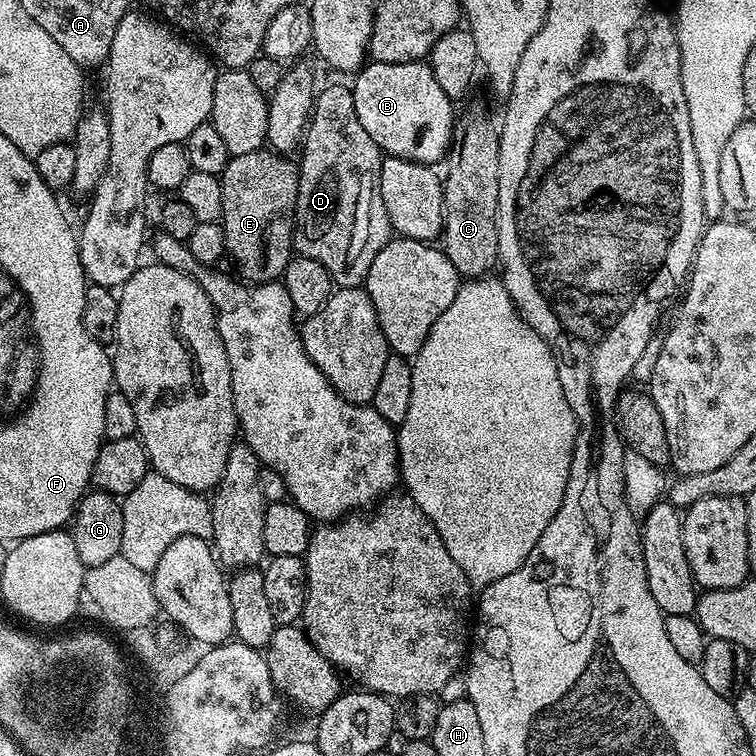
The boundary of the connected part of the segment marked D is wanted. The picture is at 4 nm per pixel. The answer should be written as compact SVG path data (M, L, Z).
M345 83L319 89L298 156L300 177L292 246L296 256L322 262L336 288L361 287L374 254L393 235L380 193L381 159L379 146L358 122L351 87Z

